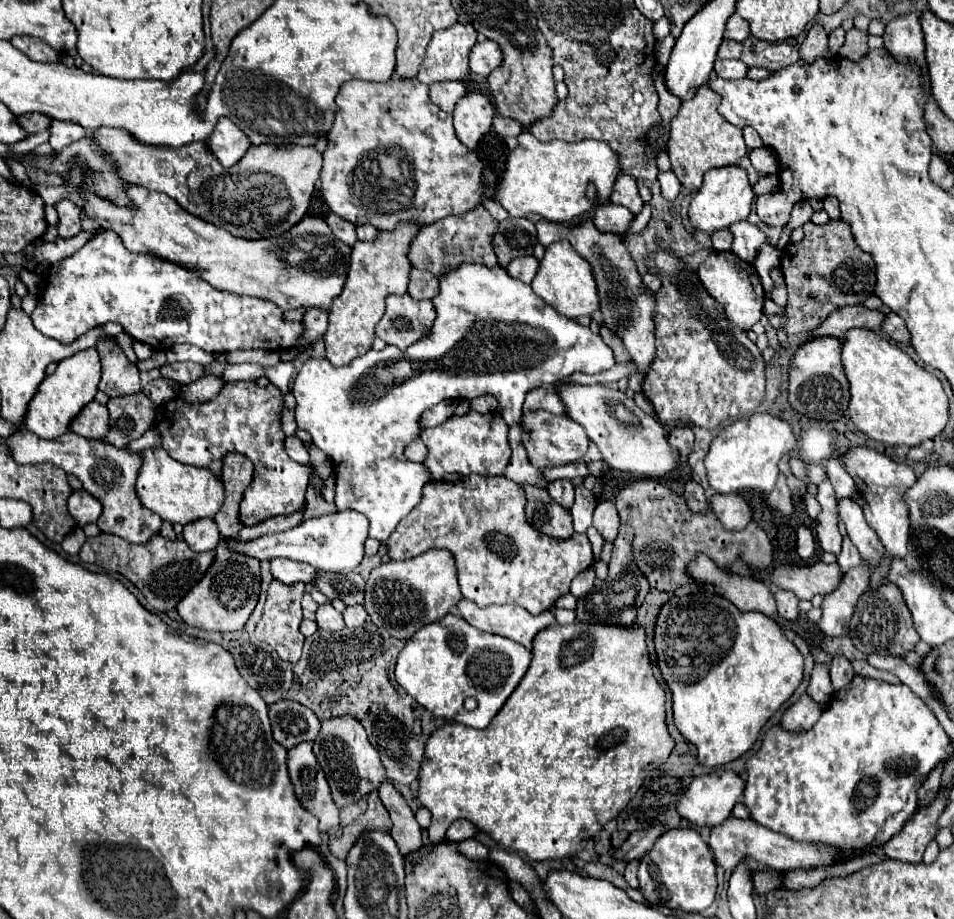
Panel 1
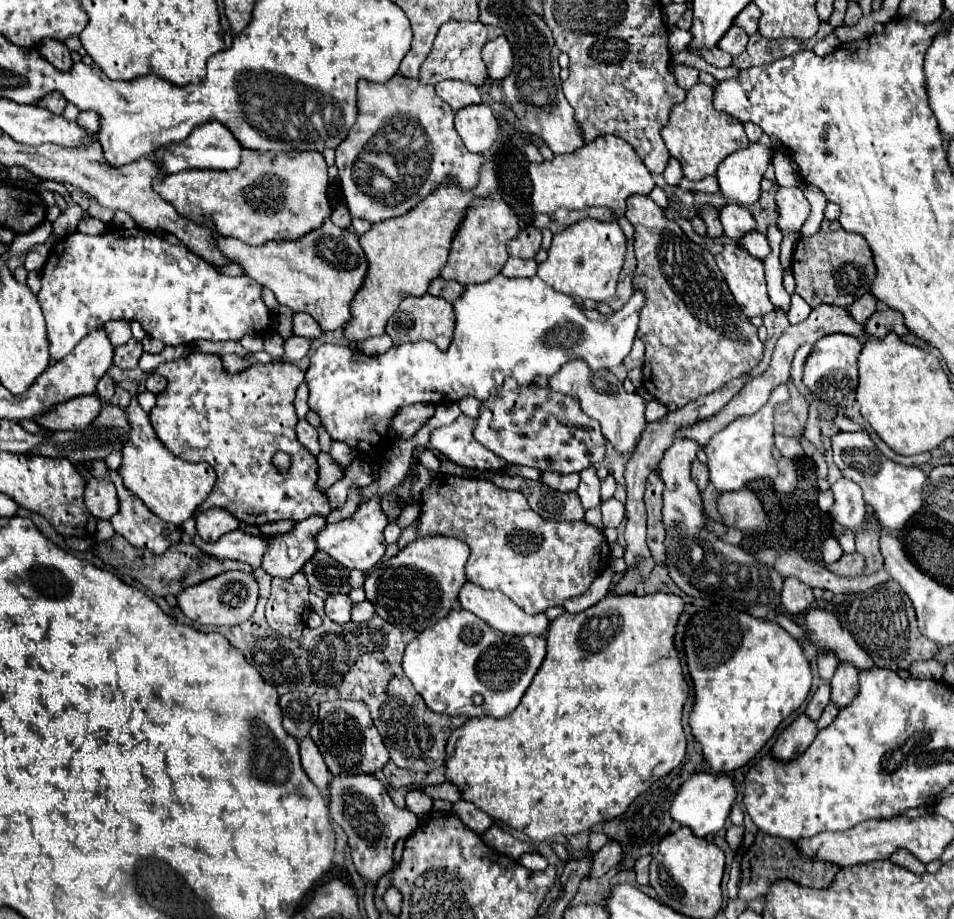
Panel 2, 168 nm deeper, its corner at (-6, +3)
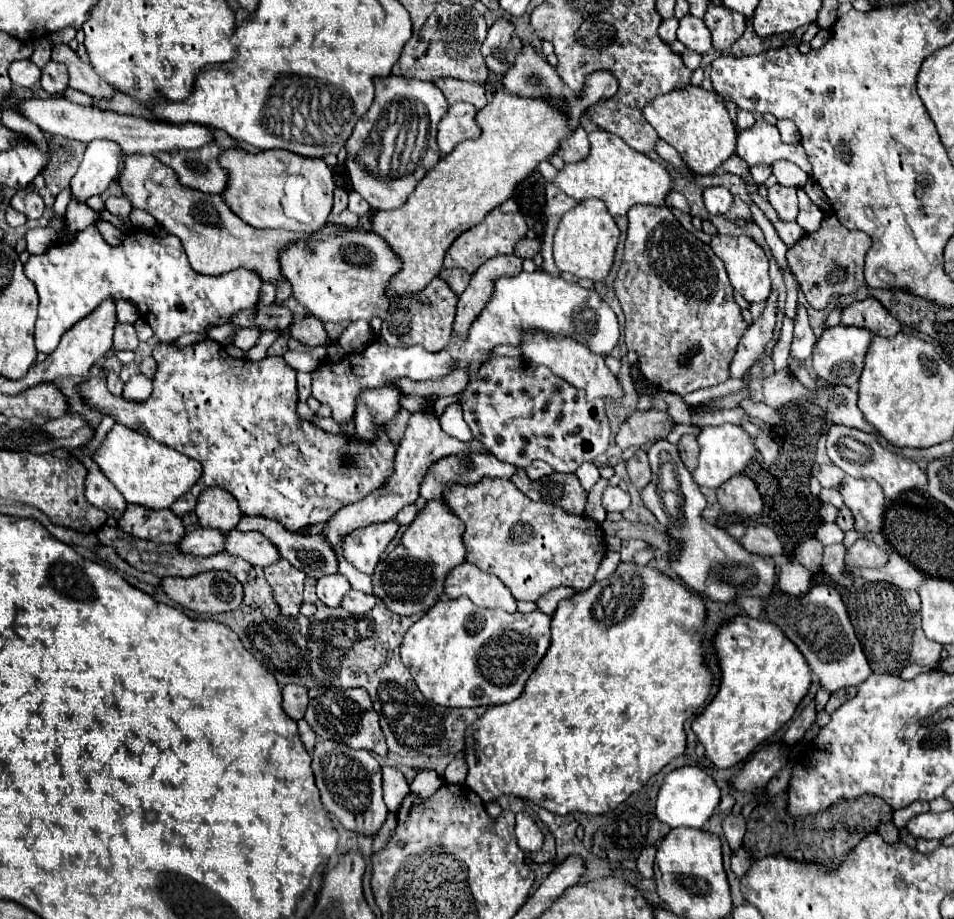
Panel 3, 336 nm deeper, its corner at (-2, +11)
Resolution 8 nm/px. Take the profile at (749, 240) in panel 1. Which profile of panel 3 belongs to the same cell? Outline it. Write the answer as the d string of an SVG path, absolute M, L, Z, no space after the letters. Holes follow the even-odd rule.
M707 187L703 189L703 201L705 201L705 209L711 215L721 215L729 211L733 203L733 195L725 187Z

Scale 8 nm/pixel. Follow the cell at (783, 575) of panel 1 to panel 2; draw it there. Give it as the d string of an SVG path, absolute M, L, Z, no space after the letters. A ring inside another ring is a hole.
M859 553L843 555L839 561L827 565L827 569L839 577L857 577L863 573L863 557Z

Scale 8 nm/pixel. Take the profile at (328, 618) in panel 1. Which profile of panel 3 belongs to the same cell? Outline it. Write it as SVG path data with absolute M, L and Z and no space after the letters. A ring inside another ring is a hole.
M335 573L335 575L329 575L329 577L321 577L317 579L317 597L329 605L329 607L339 607L343 595L351 589L349 581L341 575L341 573Z

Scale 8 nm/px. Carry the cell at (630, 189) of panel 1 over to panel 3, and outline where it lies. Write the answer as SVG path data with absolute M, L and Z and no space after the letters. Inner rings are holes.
M635 205L629 209L627 217L629 229L625 239L625 255L613 289L625 313L625 343L629 351L639 355L641 373L655 387L677 395L687 395L691 391L727 381L731 359L747 329L747 323L741 317L741 307L733 299L733 287L727 279L723 261L709 245L685 231L669 207Z

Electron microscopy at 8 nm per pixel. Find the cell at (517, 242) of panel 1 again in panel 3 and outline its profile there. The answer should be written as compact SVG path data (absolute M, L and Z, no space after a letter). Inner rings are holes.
M521 239L515 245L515 255L521 259L533 259L541 249L541 241L539 239Z

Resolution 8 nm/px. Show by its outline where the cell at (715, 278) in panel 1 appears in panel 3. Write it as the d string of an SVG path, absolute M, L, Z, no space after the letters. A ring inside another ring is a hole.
M717 235L711 241L711 249L715 251L715 255L723 259L733 289L739 291L747 303L763 303L769 297L771 293L769 259L765 251L749 235Z

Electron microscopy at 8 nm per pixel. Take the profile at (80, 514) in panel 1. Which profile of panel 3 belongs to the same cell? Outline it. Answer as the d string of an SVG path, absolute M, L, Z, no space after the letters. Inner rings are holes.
M85 455L79 459L87 469L87 487L85 487L85 497L91 505L99 507L101 511L105 511L107 515L119 519L125 513L127 501L123 501L123 495L117 493L117 489L107 481L107 477L99 471L99 467Z

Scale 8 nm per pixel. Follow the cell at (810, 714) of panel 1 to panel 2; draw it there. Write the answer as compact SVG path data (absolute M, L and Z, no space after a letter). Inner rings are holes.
M799 715L789 727L781 731L771 753L781 761L789 761L791 757L803 753L813 743L815 735L817 735L817 723L811 721L807 715Z

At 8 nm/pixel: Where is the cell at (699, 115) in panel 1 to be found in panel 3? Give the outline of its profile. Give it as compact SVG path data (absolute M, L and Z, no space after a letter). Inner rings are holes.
M689 85L659 95L649 101L647 107L643 107L643 117L653 125L659 139L675 147L687 167L691 167L699 175L711 175L735 151L737 135L733 131L731 117L725 109L723 99L719 99L717 93L711 89Z

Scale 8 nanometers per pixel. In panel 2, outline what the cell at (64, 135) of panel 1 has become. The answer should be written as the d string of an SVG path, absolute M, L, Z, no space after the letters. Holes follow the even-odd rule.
M83 111L83 113L79 113L77 121L79 121L81 129L87 129L87 133L95 133L95 131L99 131L99 115L95 115L95 113L91 113L91 111Z

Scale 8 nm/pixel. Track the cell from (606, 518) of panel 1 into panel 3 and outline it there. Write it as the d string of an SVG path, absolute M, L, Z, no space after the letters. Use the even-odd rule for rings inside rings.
M609 485L603 491L603 507L605 507L605 511L625 511L629 505L631 505L629 493L623 491L621 487Z

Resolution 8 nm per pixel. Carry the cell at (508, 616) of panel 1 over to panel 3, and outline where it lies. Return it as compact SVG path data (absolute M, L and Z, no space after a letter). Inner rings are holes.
M461 563L453 567L445 577L445 595L449 599L457 599L467 595L477 607L495 609L501 607L507 613L515 613L517 605L509 589L489 573L483 573L479 567L471 563Z

